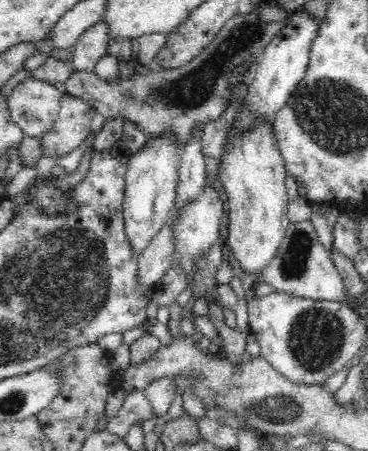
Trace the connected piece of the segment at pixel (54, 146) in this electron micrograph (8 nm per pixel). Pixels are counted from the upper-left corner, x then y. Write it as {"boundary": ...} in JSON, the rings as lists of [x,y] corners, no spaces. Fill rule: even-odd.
{"boundary":[[[64,94],[58,117],[41,139],[43,154],[58,157],[72,153],[91,132],[90,123],[96,110],[84,101]]]}

